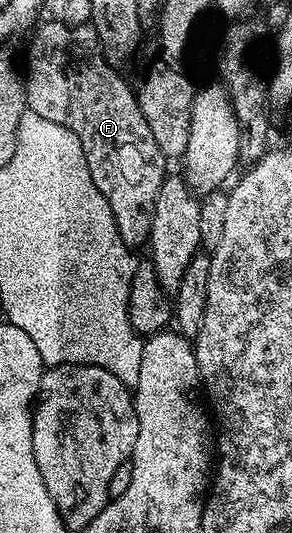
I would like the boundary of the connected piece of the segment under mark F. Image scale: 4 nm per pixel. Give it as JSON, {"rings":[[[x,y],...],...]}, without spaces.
{"rings":[[[63,22],[38,24],[33,35],[33,42],[29,45],[29,66],[23,69],[28,112],[51,119],[51,123],[59,123],[77,136],[85,152],[87,171],[103,199],[107,199],[123,243],[130,247],[144,246],[149,240],[151,219],[155,215],[155,199],[159,199],[159,187],[163,187],[167,176],[167,158],[160,153],[147,120],[140,113],[136,92],[129,90],[128,83],[113,70],[116,68],[110,62],[96,52],[93,54],[85,46],[84,39]]]}

